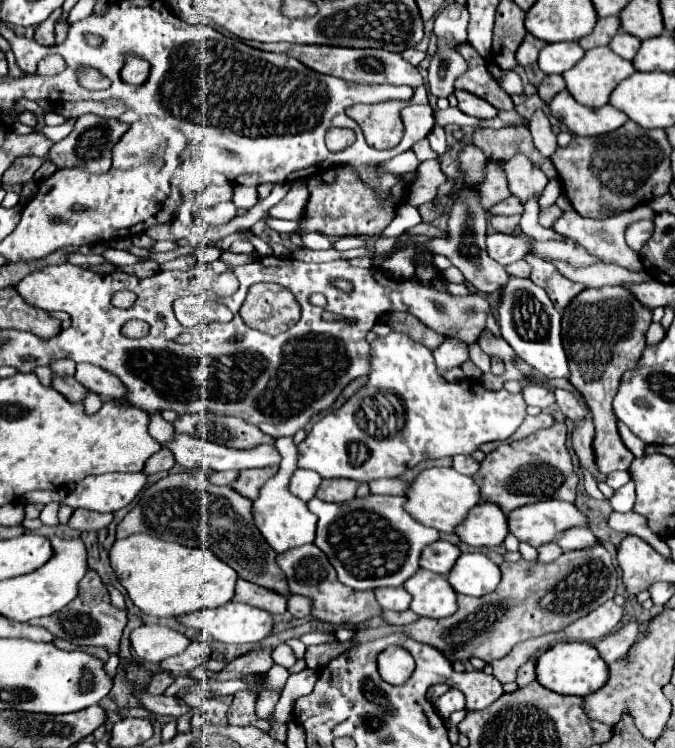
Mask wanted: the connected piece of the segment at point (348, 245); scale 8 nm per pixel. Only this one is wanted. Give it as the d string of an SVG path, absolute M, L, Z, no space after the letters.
M345 236L340 237L335 243L333 243L333 247L339 251L346 251L355 248L366 247L366 240L359 236Z

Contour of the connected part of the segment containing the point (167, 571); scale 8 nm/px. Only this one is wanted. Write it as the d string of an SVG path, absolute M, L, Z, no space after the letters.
M146 533L116 539L110 549L110 563L132 603L154 617L178 617L206 607L222 607L232 601L238 579L238 573L210 549L184 547Z

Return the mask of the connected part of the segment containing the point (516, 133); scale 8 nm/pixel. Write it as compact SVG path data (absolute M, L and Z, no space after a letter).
M502 127L502 129L478 129L474 133L474 145L482 149L488 161L502 163L512 159L516 153L524 153L536 167L540 167L548 179L556 179L556 169L550 159L540 155L532 143L528 127Z

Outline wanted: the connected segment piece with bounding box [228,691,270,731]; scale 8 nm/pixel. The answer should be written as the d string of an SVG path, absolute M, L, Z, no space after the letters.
M238 691L234 695L234 701L232 701L230 711L228 711L228 725L236 725L236 727L254 725L254 727L260 727L262 731L270 729L270 723L262 721L256 715L256 693Z

